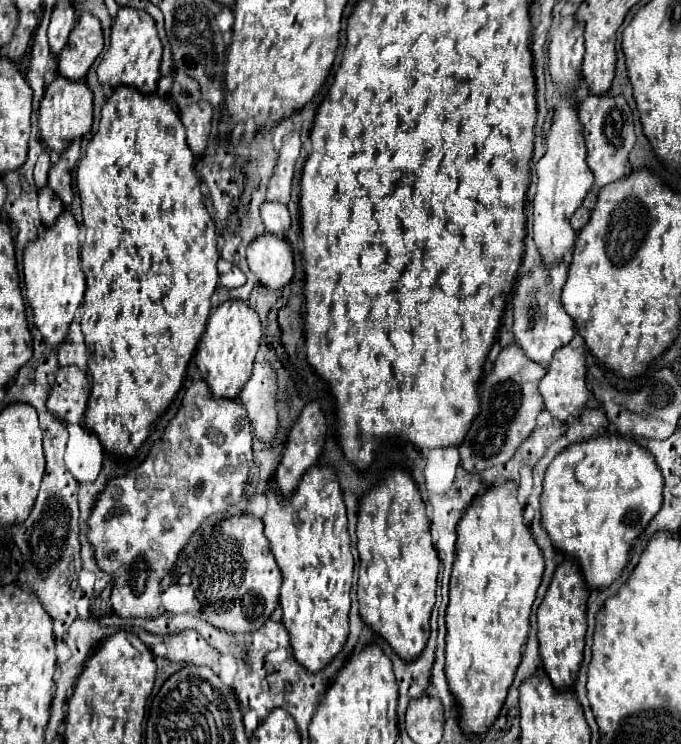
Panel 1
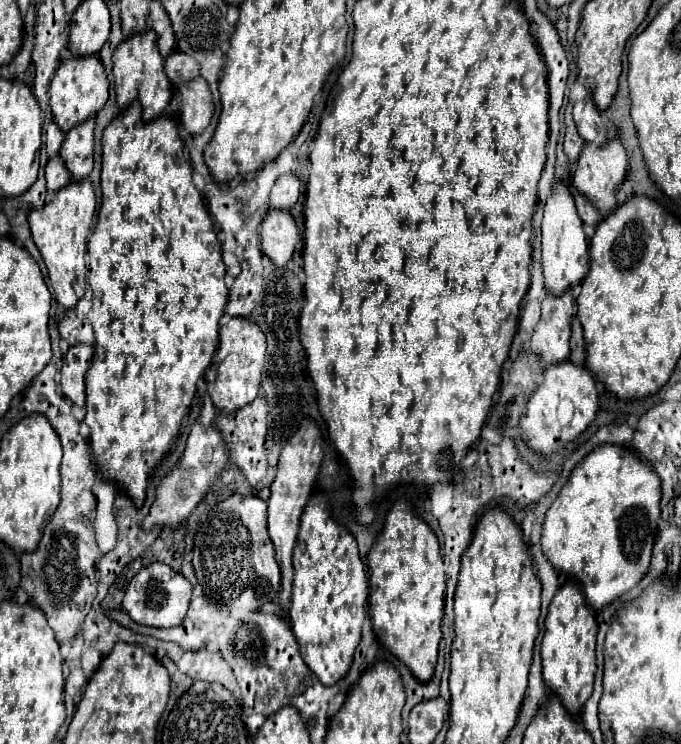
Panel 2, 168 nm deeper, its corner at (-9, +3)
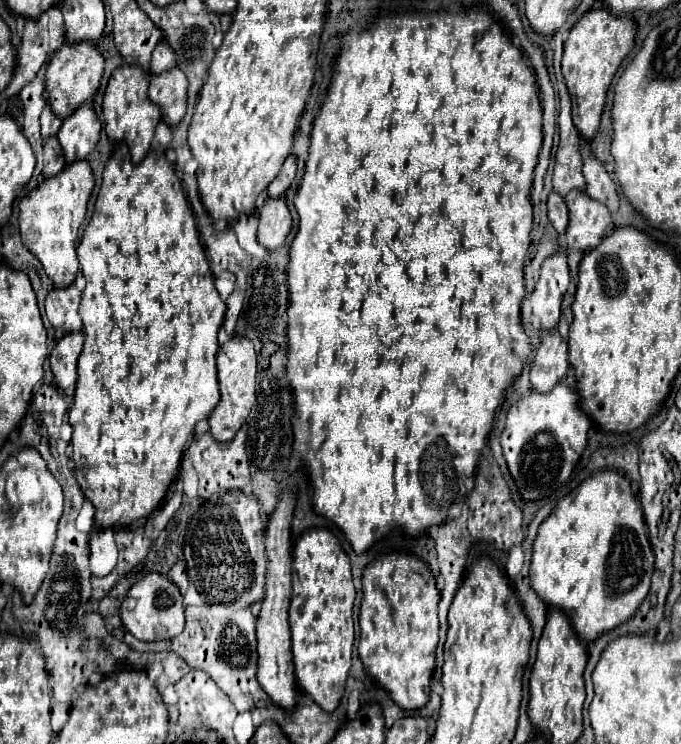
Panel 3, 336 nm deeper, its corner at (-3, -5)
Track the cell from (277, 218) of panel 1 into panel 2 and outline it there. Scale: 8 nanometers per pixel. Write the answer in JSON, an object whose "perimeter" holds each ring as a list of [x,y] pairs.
{"perimeter":[[[290,173],[286,177],[280,177],[270,193],[270,205],[278,211],[290,211],[300,195],[300,181],[296,173]]]}

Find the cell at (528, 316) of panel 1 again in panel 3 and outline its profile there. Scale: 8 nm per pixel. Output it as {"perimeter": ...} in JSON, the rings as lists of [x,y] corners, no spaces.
{"perimeter":[[[542,331],[542,343],[530,369],[530,383],[534,391],[550,393],[550,389],[566,377],[568,367],[568,343],[560,339],[558,331]]]}

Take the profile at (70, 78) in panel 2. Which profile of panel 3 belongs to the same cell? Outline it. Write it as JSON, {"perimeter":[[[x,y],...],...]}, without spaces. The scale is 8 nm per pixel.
{"perimeter":[[[64,43],[60,49],[54,51],[46,67],[46,91],[52,111],[60,119],[68,117],[78,105],[90,101],[96,95],[102,75],[104,75],[104,55],[96,49],[94,43],[74,43],[74,47],[70,47],[70,43]]]}

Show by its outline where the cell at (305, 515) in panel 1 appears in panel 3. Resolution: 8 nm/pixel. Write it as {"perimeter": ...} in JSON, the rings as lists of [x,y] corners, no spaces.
{"perimeter":[[[326,529],[306,531],[294,545],[294,565],[292,565],[292,599],[290,599],[290,631],[292,631],[292,655],[296,667],[296,681],[306,695],[318,703],[318,707],[328,713],[340,705],[344,695],[344,685],[350,671],[352,645],[354,645],[354,621],[352,605],[356,599],[352,571],[348,555],[342,551],[340,541]]]}

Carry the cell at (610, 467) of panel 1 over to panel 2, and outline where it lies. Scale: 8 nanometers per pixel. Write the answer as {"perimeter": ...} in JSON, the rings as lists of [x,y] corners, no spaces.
{"perimeter":[[[606,443],[588,453],[570,473],[566,485],[546,513],[542,525],[542,549],[550,563],[580,583],[584,597],[594,611],[600,611],[626,591],[630,591],[650,565],[656,523],[660,513],[660,477],[634,451]]]}

